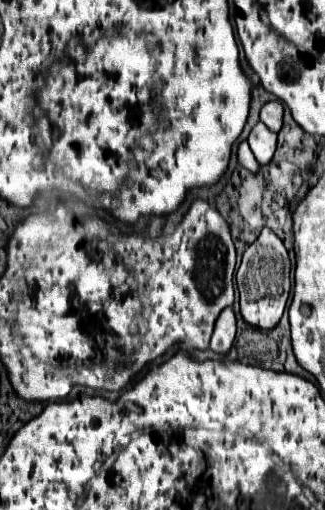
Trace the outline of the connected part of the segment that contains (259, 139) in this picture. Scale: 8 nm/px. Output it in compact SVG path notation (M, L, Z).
M257 122L249 134L249 146L261 166L267 166L277 148L277 134L271 132L263 122Z

